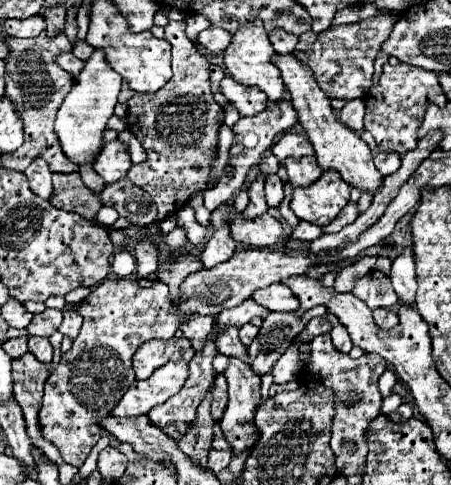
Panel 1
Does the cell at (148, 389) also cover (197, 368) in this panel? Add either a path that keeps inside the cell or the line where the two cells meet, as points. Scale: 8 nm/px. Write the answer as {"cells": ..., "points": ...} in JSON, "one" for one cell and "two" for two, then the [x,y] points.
{"cells":"two","points":[[148,416],[148,413],[154,407],[169,401],[170,397],[177,395],[182,390],[188,378],[188,363]]}

